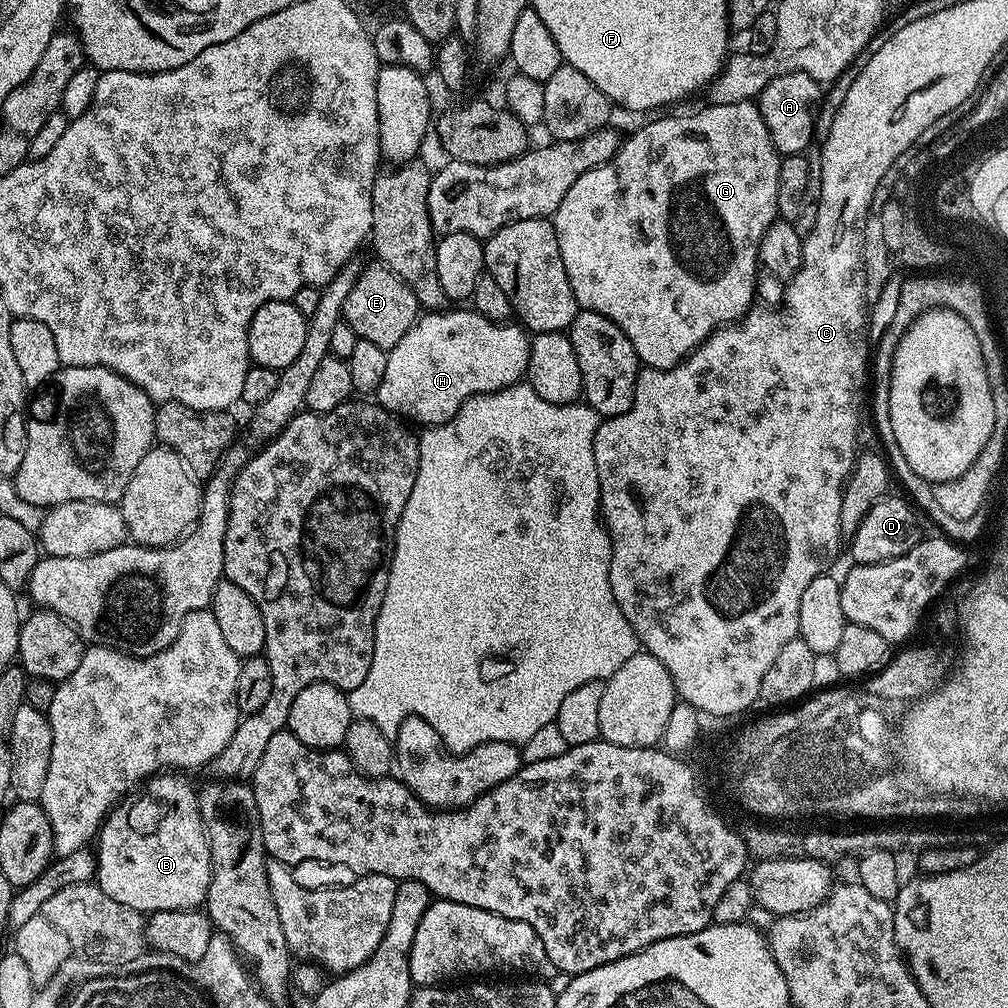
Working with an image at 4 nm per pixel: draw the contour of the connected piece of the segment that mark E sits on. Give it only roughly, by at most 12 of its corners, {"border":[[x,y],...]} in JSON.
{"border":[[379,262],[361,271],[343,323],[385,350],[422,309]]}

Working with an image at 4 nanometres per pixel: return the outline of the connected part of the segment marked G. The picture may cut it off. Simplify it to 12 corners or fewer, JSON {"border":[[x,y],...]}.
{"border":[[759,107],[652,120],[551,217],[646,368],[753,307]]}

